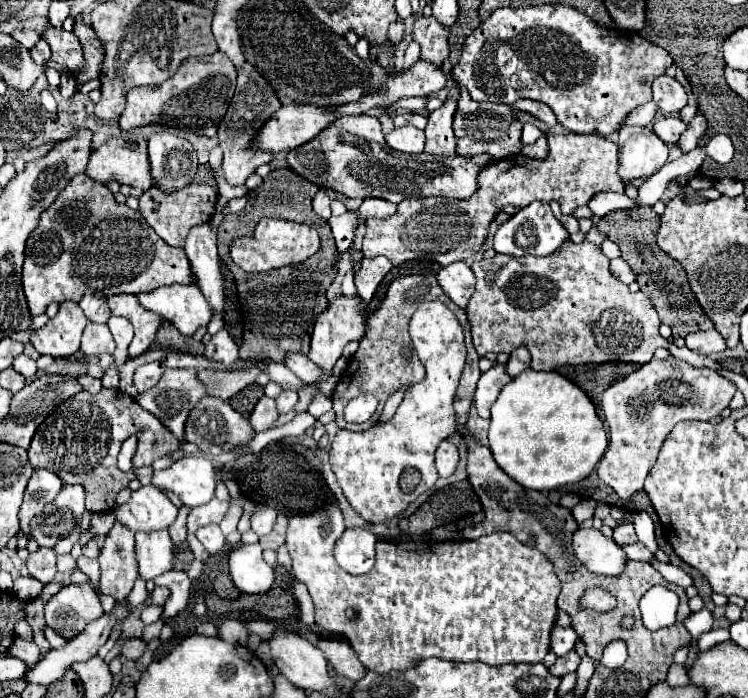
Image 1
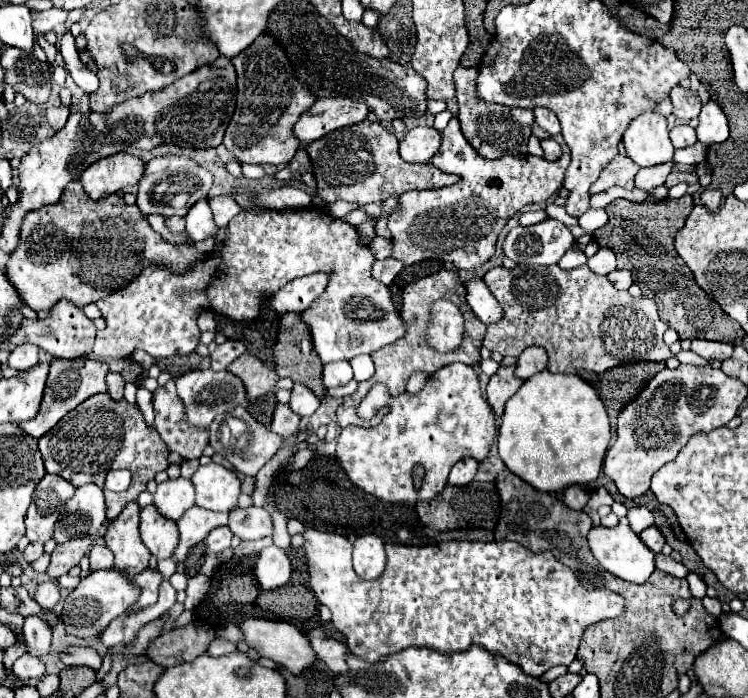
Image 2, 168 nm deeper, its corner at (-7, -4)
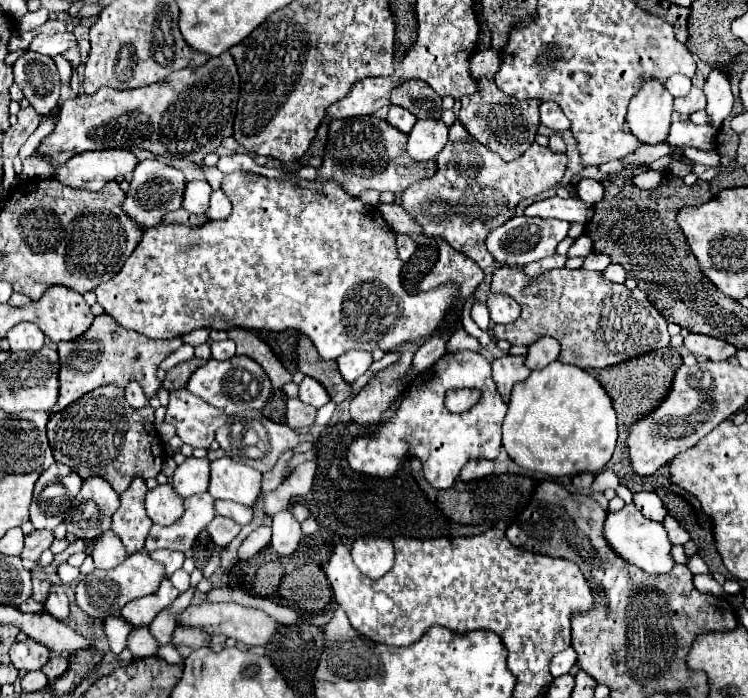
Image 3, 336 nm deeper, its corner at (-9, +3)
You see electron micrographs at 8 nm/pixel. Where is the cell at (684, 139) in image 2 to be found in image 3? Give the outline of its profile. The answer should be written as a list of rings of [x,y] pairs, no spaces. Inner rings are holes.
[[[689,120],[685,122],[673,122],[671,132],[667,136],[667,142],[671,146],[681,146],[681,148],[697,148],[697,150],[715,150],[717,142],[717,128],[713,126],[697,126]]]

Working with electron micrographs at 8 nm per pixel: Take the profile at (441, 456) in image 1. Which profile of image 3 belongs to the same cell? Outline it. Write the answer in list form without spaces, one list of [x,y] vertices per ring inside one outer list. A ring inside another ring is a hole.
[[[471,460],[465,464],[465,468],[461,470],[461,480],[463,482],[471,482],[471,480],[479,480],[493,474],[493,462],[491,460]]]

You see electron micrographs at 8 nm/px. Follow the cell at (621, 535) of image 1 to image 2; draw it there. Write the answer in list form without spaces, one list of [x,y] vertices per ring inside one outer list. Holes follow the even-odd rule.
[[[649,527],[649,529],[641,531],[641,533],[639,533],[639,537],[643,539],[643,543],[647,543],[647,547],[651,547],[651,551],[653,551],[653,553],[659,553],[659,551],[661,551],[661,547],[665,545],[665,539],[663,539],[663,535],[659,533],[659,529],[657,529],[657,527]]]

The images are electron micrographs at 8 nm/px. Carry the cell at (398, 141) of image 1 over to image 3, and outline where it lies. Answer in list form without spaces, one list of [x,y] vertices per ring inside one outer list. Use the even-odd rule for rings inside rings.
[[[417,120],[407,142],[407,154],[417,160],[433,160],[447,144],[449,128],[443,120]]]

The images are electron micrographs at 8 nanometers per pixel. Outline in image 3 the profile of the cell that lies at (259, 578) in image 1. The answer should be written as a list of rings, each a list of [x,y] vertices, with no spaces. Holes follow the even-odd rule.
[[[281,510],[273,516],[273,538],[271,538],[271,546],[275,548],[275,552],[279,556],[289,556],[295,552],[295,548],[299,546],[301,540],[301,524],[295,520],[293,512]]]

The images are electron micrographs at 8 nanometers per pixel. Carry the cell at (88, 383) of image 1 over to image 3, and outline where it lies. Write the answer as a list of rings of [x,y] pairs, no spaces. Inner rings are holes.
[[[129,382],[129,386],[125,388],[125,398],[129,404],[133,404],[133,408],[143,408],[143,406],[149,406],[149,400],[147,396],[143,394],[141,386],[137,382]]]

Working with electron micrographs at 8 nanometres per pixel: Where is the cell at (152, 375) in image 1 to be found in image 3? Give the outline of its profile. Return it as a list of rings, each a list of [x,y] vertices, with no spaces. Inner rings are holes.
[[[173,390],[169,396],[165,422],[173,424],[177,436],[193,448],[209,448],[215,440],[215,432],[225,426],[229,416],[189,390]]]

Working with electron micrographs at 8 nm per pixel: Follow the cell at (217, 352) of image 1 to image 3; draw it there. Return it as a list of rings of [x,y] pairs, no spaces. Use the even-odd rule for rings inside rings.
[[[233,340],[211,342],[211,352],[213,352],[213,358],[227,360],[227,358],[231,358],[235,354],[235,344],[233,344]]]

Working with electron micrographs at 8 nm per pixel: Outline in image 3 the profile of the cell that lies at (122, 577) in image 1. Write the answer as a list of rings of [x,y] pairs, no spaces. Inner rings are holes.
[[[139,476],[133,478],[133,484],[121,494],[119,510],[113,514],[111,530],[121,538],[129,554],[143,548],[145,536],[149,534],[149,528],[153,524],[149,522],[149,516],[145,512],[145,494],[145,482]]]

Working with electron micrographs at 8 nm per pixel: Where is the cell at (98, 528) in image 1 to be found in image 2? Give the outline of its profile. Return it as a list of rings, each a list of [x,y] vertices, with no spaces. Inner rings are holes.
[[[105,523],[97,535],[89,535],[89,537],[83,537],[83,539],[71,539],[71,541],[67,541],[67,543],[57,545],[55,551],[51,553],[51,563],[49,563],[49,567],[47,567],[49,579],[57,581],[57,579],[59,579],[61,575],[65,575],[71,567],[75,567],[75,565],[81,561],[81,557],[93,547],[93,543],[97,543],[99,539],[103,539],[103,535],[105,535],[105,531],[107,531],[107,525],[109,525],[109,523]]]

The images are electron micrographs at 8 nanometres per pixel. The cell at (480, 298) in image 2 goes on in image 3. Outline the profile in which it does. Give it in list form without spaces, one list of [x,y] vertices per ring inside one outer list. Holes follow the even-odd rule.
[[[489,294],[487,308],[495,324],[511,324],[521,314],[521,306],[511,296],[505,294]]]

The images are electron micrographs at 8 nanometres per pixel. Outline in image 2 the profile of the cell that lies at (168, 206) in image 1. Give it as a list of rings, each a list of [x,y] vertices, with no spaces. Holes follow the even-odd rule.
[[[177,215],[165,217],[165,225],[173,235],[179,235],[185,229],[185,217],[177,217]]]

